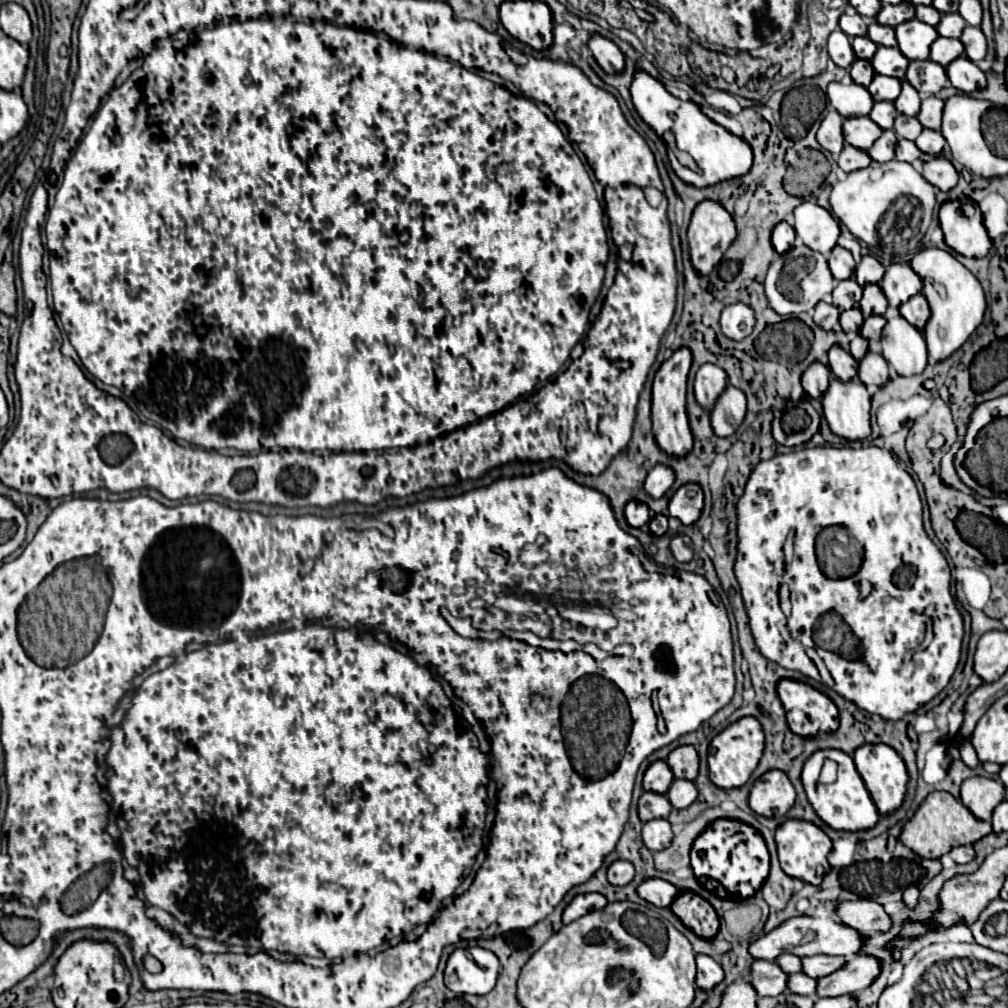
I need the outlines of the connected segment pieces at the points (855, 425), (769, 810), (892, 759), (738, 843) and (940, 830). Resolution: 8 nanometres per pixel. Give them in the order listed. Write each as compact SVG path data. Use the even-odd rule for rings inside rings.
M859 377L847 383L833 379L821 403L835 435L849 441L863 441L871 435L871 397Z
M767 771L761 775L749 795L749 805L757 815L763 817L783 817L795 805L795 787L783 775L783 771Z
M879 743L879 745L863 745L855 751L853 755L855 765L859 775L865 781L867 791L871 793L871 799L875 803L875 807L879 809L881 815L889 815L893 811L897 811L907 795L907 783L909 783L909 775L907 775L907 767L903 763L903 759L887 745Z
M717 819L697 837L690 863L697 878L707 878L705 888L723 899L737 894L741 898L753 896L770 871L770 855L762 836L750 825L732 819Z
M933 791L923 805L917 809L917 813L913 815L911 821L905 823L903 833L901 833L901 841L915 851L919 857L925 859L941 859L943 855L947 855L953 847L961 847L961 845L973 845L975 841L983 839L985 835L989 835L993 831L991 823L977 819L959 799L955 799L951 793L945 791Z

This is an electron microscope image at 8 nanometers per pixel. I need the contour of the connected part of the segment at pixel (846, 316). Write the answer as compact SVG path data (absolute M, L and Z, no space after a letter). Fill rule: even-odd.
M857 307L841 313L841 327L843 327L845 333L851 333L851 331L859 333L861 325L863 325L863 315L861 315L861 311Z

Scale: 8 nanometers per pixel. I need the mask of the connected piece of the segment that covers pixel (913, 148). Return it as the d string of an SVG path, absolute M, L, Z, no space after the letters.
M899 139L895 153L897 153L895 159L907 161L907 163L911 163L911 161L915 161L915 159L921 157L921 151L919 151L917 145L915 145L913 141L909 141L909 139Z

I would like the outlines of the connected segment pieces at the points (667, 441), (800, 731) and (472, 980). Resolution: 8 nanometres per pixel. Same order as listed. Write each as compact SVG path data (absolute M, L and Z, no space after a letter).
M681 347L673 353L671 359L667 359L653 381L653 407L651 407L651 421L653 421L653 435L661 451L665 451L671 457L683 457L693 449L693 435L687 419L687 407L685 407L685 385L687 385L687 373L691 367L691 353L689 349Z
M783 679L777 693L787 711L787 723L793 733L801 737L815 737L819 731L833 733L839 727L835 703L811 685Z
M471 947L455 949L445 967L445 985L455 993L487 995L499 977L499 959L495 953Z

